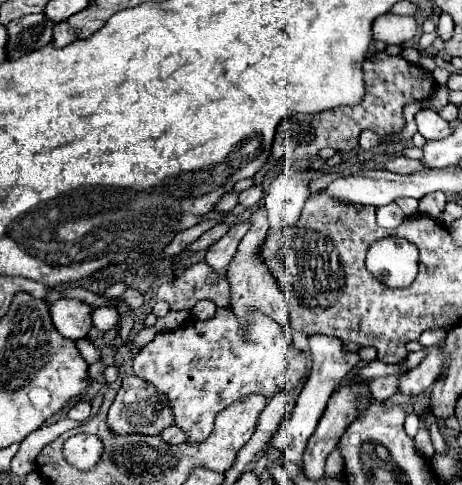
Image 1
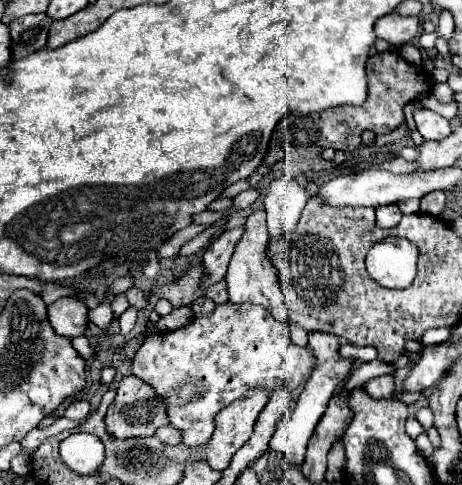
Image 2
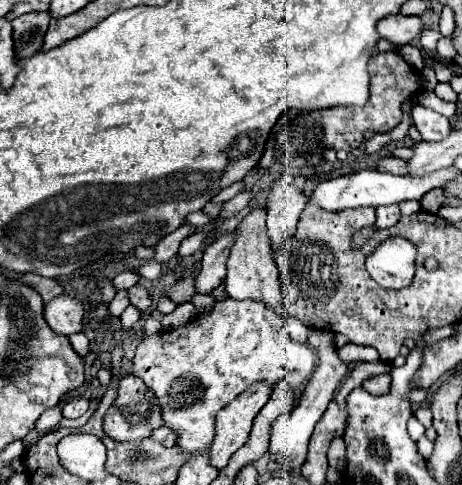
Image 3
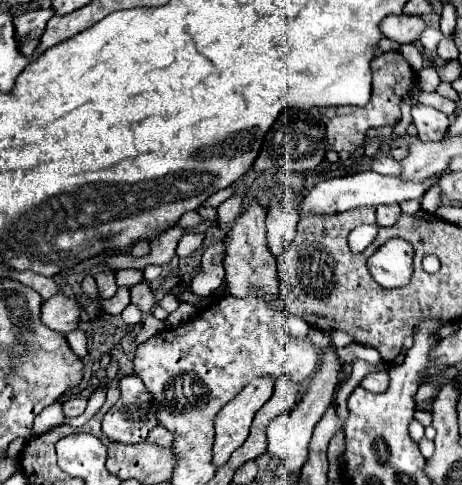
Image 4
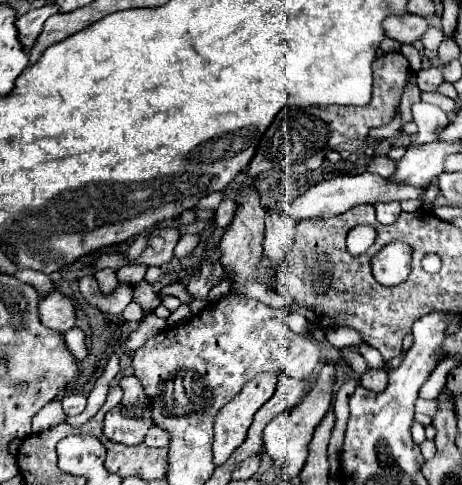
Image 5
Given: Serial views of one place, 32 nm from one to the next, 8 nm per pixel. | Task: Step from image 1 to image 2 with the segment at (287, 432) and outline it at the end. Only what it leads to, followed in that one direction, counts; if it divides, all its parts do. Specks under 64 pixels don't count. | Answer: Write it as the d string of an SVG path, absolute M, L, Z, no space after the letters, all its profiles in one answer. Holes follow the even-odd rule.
M314 332L314 334L310 334L308 340L310 340L308 346L312 348L312 354L316 356L316 368L312 370L312 376L308 378L308 382L306 382L296 406L278 420L276 432L274 432L272 440L270 440L270 448L280 452L280 454L284 454L284 456L290 456L290 462L296 464L296 466L304 460L306 444L308 444L318 420L322 418L322 412L326 410L328 400L342 386L342 382L348 378L348 374L352 372L352 366L354 366L354 360L340 356L338 336L324 334L324 332Z

